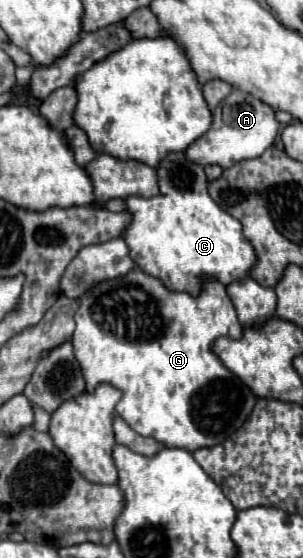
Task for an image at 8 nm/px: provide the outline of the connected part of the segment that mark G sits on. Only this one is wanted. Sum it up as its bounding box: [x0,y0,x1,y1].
[71,267,257,453]

